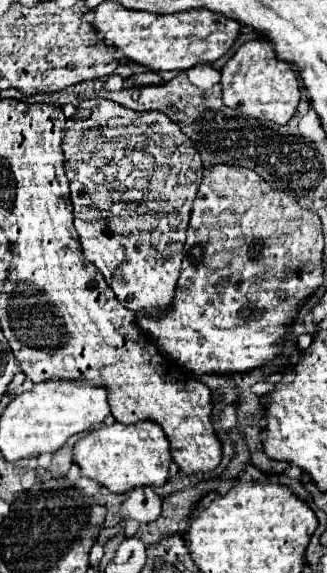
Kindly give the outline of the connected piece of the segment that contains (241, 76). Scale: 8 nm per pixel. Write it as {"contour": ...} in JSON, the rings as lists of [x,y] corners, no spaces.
{"contour":[[[267,39],[247,41],[235,51],[235,55],[221,69],[221,87],[223,103],[255,119],[267,119],[285,125],[297,111],[299,103],[297,75],[287,61],[277,59],[273,45]]]}

